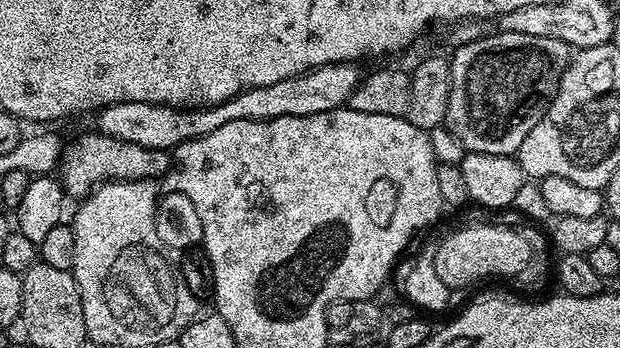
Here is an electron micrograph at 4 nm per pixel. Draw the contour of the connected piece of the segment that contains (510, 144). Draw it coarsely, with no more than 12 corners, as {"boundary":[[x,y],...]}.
{"boundary":[[494,30],[452,53],[444,126],[516,156],[569,67],[555,37]]}

